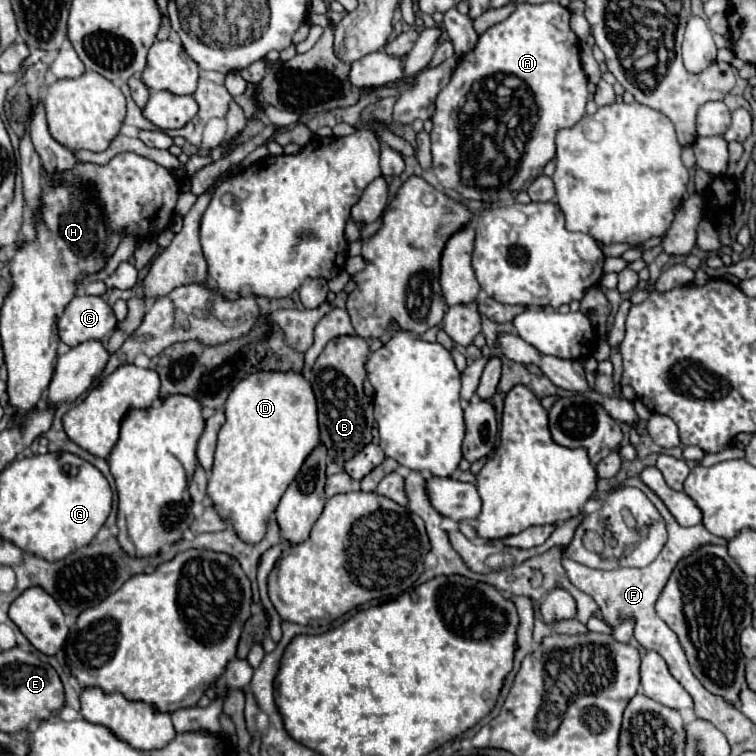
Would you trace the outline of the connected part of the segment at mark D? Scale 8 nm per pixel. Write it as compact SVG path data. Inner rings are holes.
M256 371L232 389L224 413L226 423L218 433L208 495L240 539L258 543L282 493L304 459L320 445L316 397L302 373Z

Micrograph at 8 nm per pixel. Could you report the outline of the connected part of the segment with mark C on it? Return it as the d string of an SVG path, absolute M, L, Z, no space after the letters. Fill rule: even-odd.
M74 297L58 321L60 339L76 347L84 341L104 341L116 327L116 317L102 297Z

